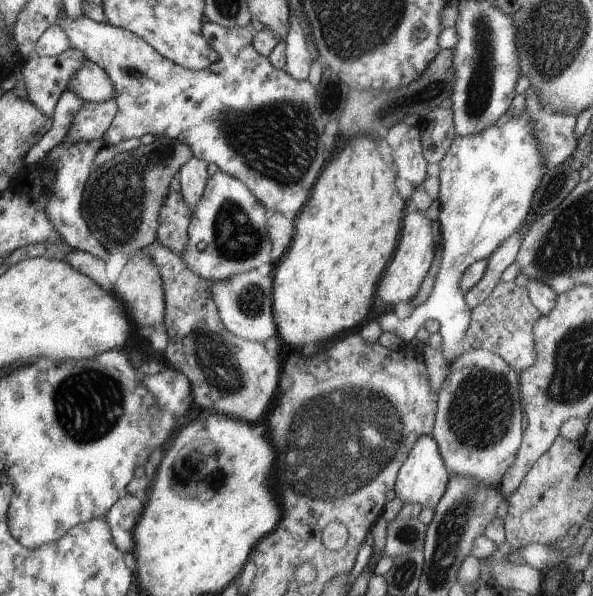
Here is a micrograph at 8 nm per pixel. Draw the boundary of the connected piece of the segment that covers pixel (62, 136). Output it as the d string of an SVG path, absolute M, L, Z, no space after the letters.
M65 89L61 93L52 114L51 128L33 148L27 151L27 154L24 156L25 164L32 165L37 164L39 161L47 160L47 151L66 140L74 116L85 103L86 101L71 89Z

